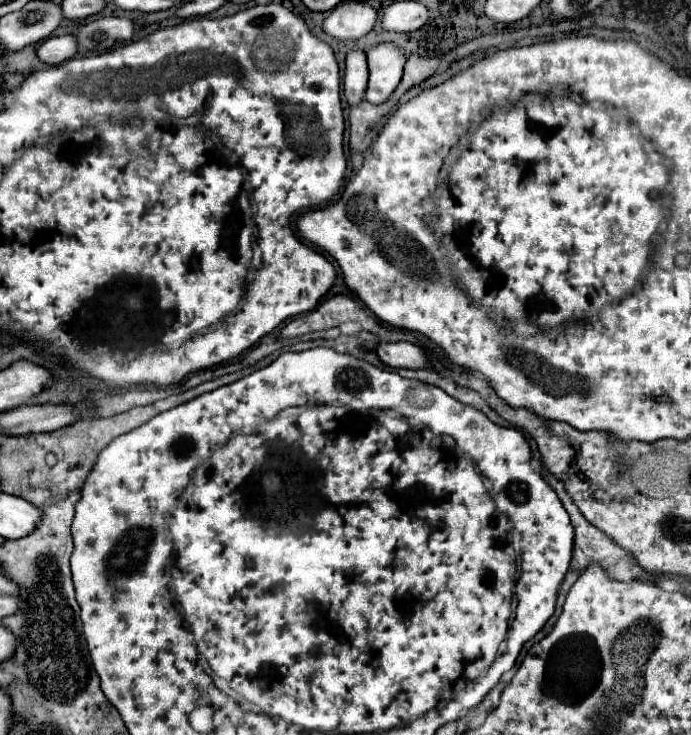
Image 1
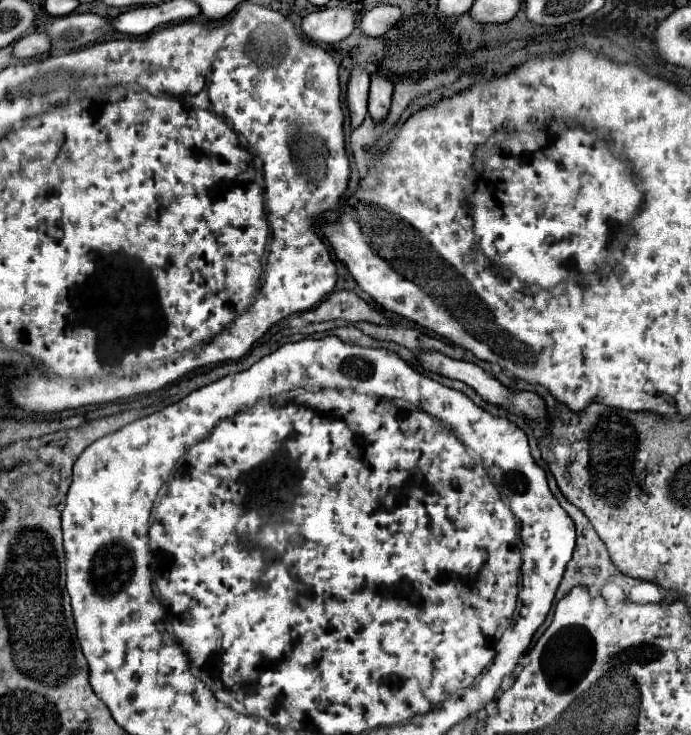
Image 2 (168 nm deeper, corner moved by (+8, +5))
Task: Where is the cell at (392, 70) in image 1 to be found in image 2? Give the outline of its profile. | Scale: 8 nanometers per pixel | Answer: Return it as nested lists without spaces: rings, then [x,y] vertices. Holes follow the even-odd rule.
[[[382,73],[370,75],[370,95],[368,95],[368,113],[372,119],[384,119],[390,109],[392,99],[392,81],[386,79]]]

